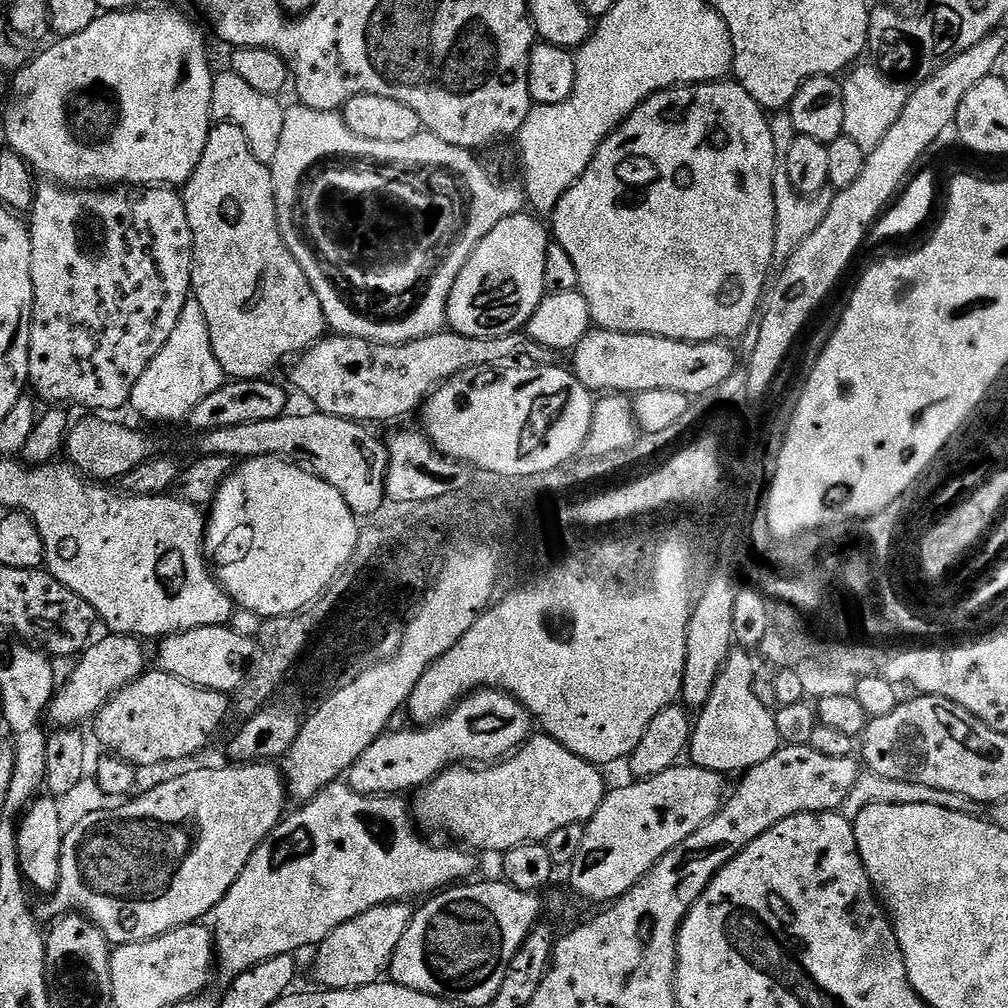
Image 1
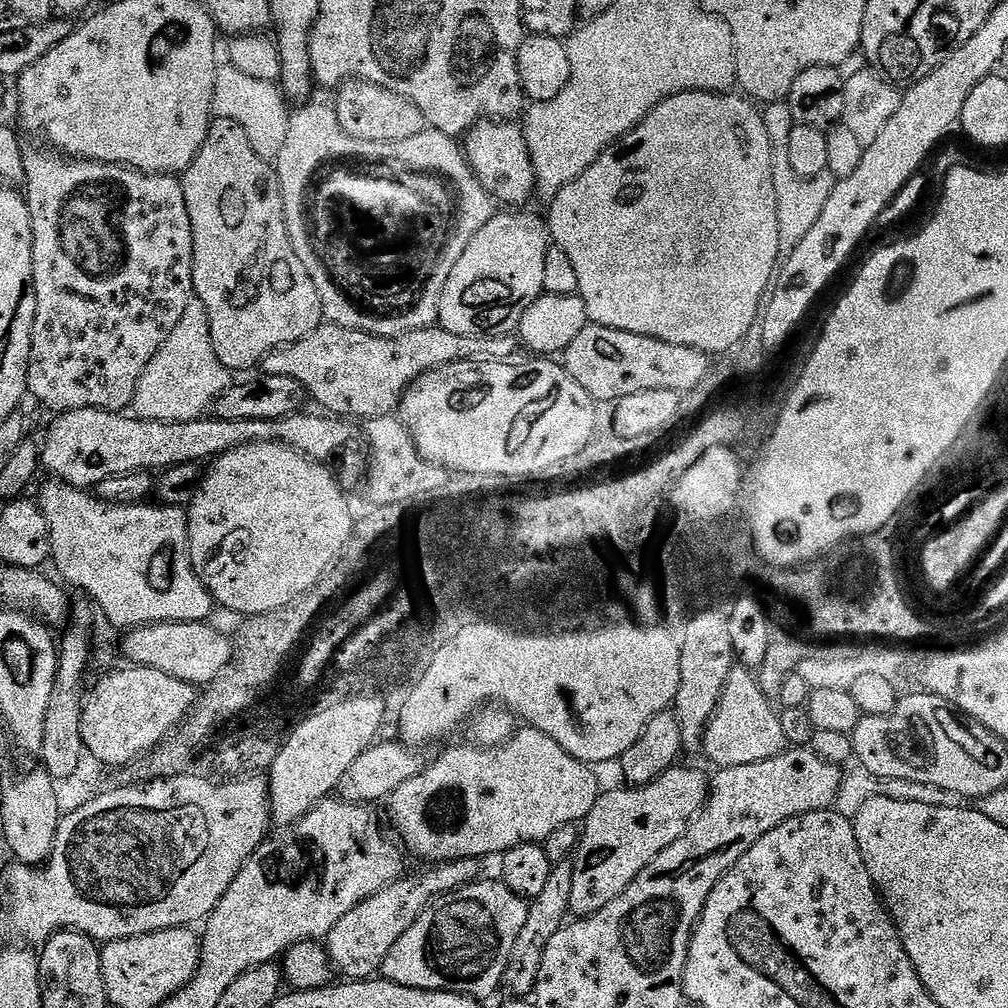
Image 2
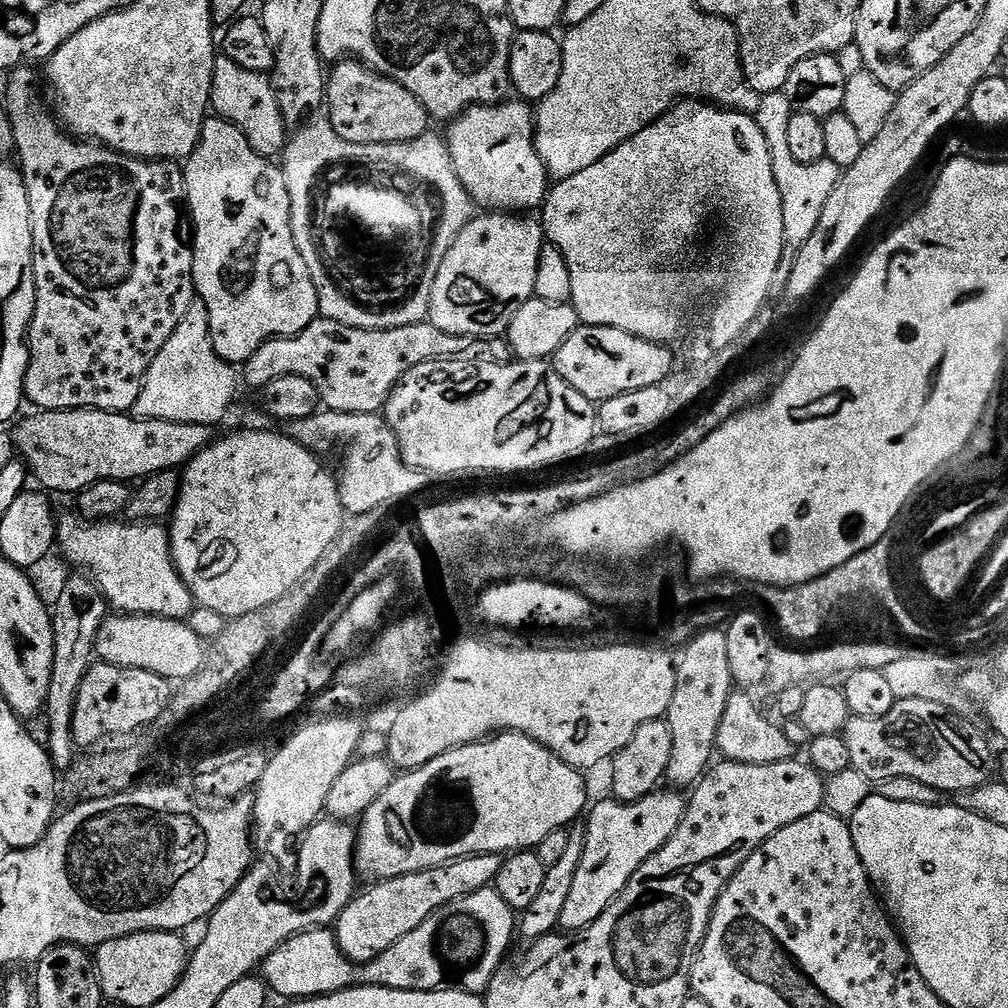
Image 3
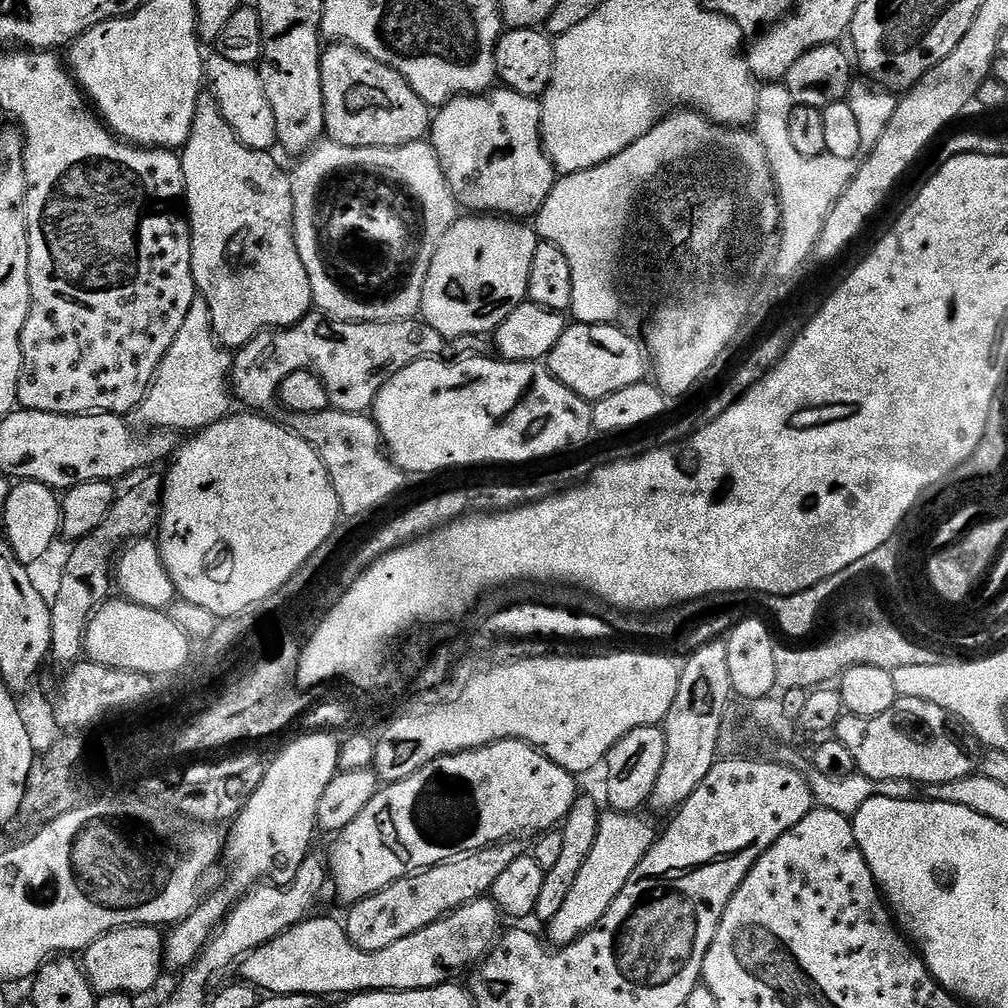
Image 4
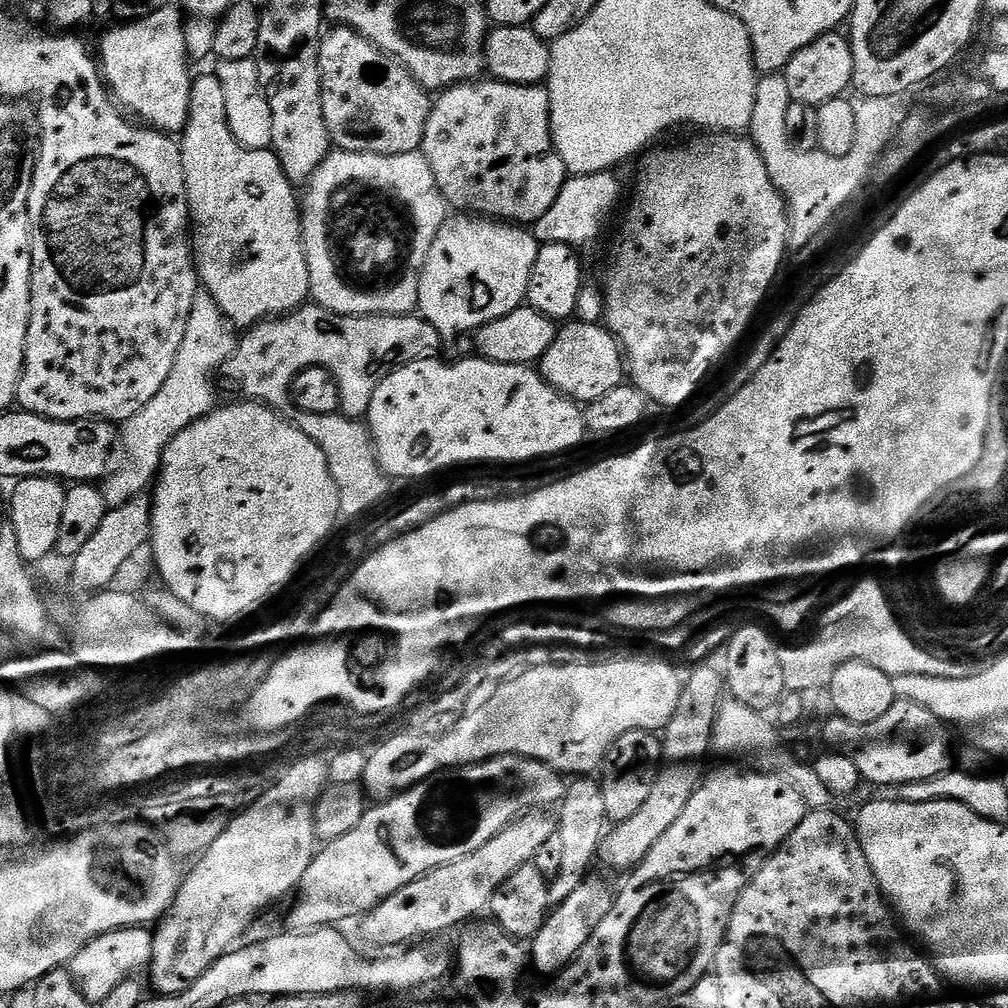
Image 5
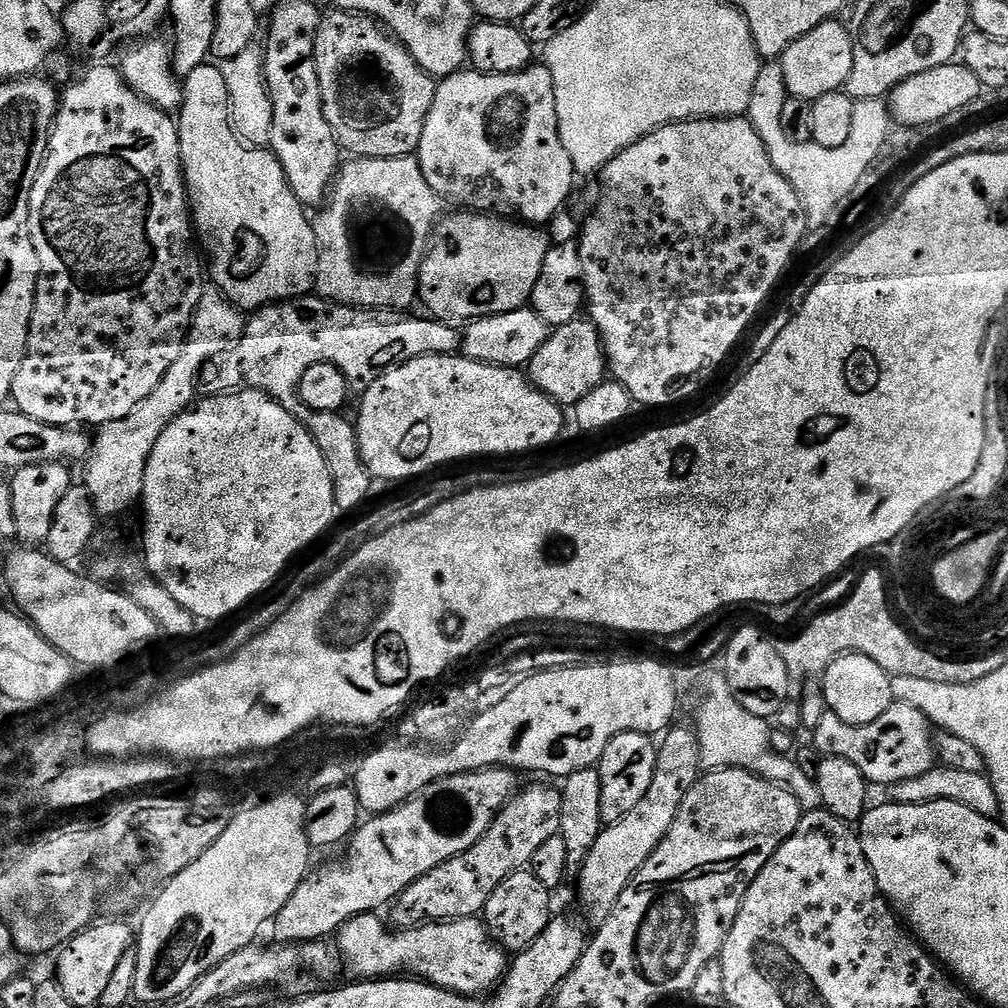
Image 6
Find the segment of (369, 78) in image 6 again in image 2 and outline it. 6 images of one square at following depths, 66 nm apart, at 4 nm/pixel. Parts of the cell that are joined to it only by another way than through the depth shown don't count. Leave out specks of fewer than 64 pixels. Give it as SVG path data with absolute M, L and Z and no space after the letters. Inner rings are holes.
M350 80L347 84L340 85L335 96L334 107L338 114L338 122L342 122L342 130L359 140L402 142L406 138L414 138L414 134L426 127L424 115L418 110L418 106L394 94L394 90L386 90L377 84L365 80Z

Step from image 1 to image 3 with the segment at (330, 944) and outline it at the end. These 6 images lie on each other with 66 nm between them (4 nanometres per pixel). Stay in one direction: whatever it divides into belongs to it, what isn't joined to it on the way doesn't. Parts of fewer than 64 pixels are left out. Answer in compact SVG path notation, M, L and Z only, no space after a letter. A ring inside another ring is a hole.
M496 854L467 856L461 860L451 860L441 868L427 868L414 874L369 883L365 892L364 889L357 891L336 919L334 931L342 954L354 964L368 964L378 954L390 950L398 938L406 938L410 930L422 926L422 922L426 922L426 918L442 906L495 885L501 863L501 857Z

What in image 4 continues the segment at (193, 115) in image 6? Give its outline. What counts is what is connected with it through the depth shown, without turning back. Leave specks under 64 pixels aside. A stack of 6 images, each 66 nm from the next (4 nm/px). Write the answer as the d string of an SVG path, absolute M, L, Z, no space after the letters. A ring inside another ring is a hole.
M200 95L194 126L180 156L188 225L192 227L192 273L196 291L210 310L216 338L229 350L244 348L260 332L292 328L314 308L310 278L294 246L292 181L274 157L245 146L222 118L215 98Z

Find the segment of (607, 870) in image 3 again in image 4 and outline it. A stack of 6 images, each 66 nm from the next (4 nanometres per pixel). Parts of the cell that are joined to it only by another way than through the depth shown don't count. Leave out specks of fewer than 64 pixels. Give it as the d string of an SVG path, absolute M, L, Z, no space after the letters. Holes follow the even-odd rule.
M605 811L600 818L598 838L594 838L594 846L590 846L590 854L586 862L582 862L582 870L575 880L566 903L558 909L552 920L547 921L547 943L552 946L573 944L582 934L586 934L610 910L614 898L622 894L622 886L630 882L630 874L642 862L642 858L652 849L658 839L658 828L655 828L644 814L631 812Z

